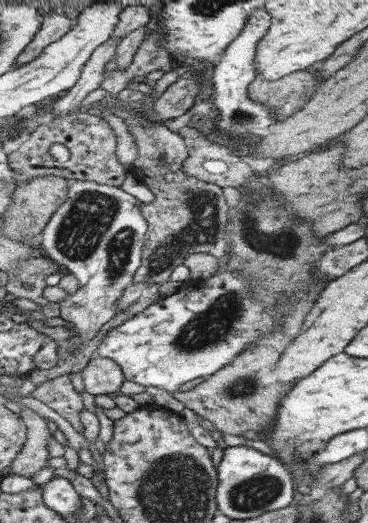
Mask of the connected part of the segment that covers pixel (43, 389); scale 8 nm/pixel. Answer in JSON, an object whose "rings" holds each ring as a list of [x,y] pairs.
{"rings":[[[72,374],[50,379],[37,386],[31,396],[60,413],[77,431],[84,432],[80,412],[84,410],[84,398],[74,390]]]}

